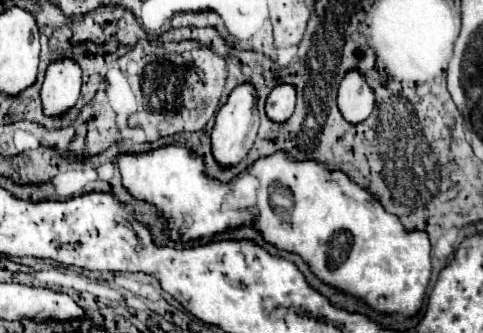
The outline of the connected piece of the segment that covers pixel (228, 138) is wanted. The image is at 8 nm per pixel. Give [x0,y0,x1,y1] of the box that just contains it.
[210,83,260,167]

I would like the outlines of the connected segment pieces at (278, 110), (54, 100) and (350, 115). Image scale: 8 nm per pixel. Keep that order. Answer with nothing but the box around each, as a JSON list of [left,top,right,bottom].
[[266,85,296,123],[42,59,82,117],[338,71,374,125]]

